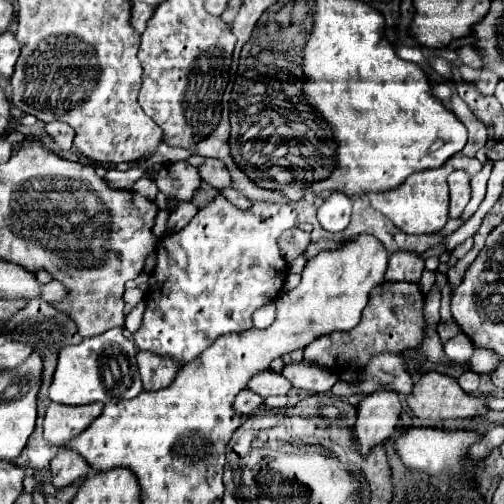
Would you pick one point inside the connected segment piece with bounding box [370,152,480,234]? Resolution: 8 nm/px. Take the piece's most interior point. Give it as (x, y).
(430, 190)

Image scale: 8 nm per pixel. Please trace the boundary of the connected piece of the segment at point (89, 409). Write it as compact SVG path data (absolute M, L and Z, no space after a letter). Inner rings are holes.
M52 402L44 416L44 438L52 446L62 448L68 440L84 432L94 418L100 416L104 404L86 406L62 406Z

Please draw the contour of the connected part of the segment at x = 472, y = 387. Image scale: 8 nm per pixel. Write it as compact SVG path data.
M462 372L462 376L458 378L458 384L462 386L462 390L464 392L468 392L468 394L472 394L472 392L476 392L478 390L478 374L474 374L474 372Z

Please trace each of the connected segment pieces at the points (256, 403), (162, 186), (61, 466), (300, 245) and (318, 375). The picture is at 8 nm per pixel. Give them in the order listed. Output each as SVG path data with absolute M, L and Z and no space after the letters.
M244 388L244 390L236 396L232 408L234 408L234 412L240 412L240 416L250 416L250 414L254 414L254 412L262 406L262 402L264 402L264 400L262 400L258 394L254 394L254 392L250 392L248 388Z
M184 160L166 164L156 174L154 180L162 194L166 194L170 200L178 200L178 202L190 202L192 196L196 194L196 190L202 186L198 170Z
M60 450L52 462L50 462L50 474L52 474L52 484L60 490L68 484L72 484L76 478L86 476L90 472L90 466L82 456L76 456L72 450Z
M290 228L278 238L278 246L282 256L286 256L286 262L292 262L296 256L304 254L306 246L310 244L310 234L300 228Z
M308 360L284 366L282 376L286 376L292 386L310 392L328 392L338 382L336 372L330 372L330 368L322 368L322 364Z

